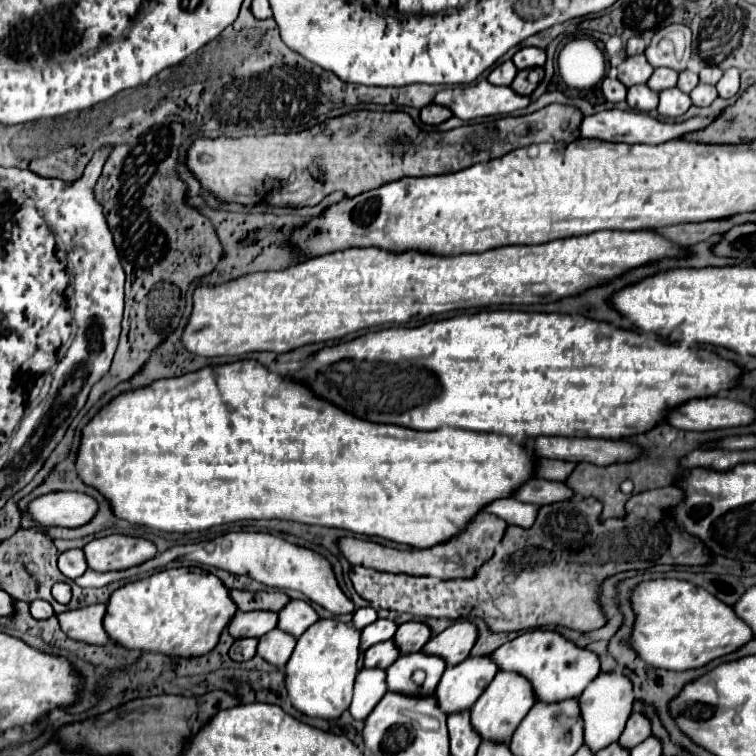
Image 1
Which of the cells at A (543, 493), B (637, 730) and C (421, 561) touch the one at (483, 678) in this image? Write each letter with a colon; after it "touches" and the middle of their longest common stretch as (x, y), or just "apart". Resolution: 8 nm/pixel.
A: apart
B: apart
C: apart

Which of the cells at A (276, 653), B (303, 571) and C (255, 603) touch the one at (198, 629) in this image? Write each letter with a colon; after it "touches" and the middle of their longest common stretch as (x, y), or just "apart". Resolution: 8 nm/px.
A: apart
B: touches (152, 572)
C: touches (232, 599)

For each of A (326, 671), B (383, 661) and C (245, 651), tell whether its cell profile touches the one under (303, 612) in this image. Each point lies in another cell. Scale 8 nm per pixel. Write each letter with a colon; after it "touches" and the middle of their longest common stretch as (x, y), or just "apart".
A: touches (308, 628)
B: apart
C: apart

